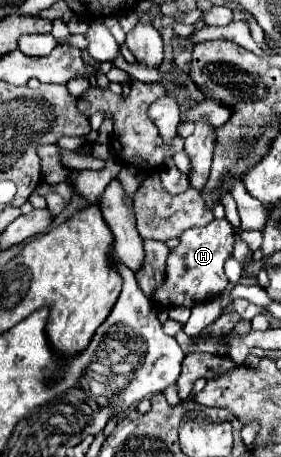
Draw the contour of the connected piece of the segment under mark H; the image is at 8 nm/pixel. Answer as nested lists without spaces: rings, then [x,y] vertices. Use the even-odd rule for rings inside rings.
[[[214,219],[204,227],[186,229],[178,237],[178,241],[180,243],[170,251],[166,259],[164,281],[152,295],[152,301],[160,307],[194,307],[210,297],[220,295],[228,287],[228,279],[224,275],[224,261],[232,257],[234,231],[226,219]]]

